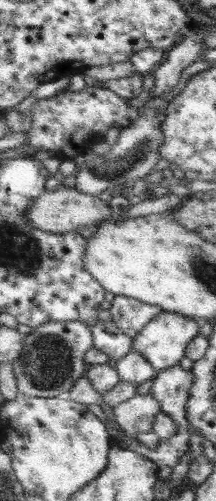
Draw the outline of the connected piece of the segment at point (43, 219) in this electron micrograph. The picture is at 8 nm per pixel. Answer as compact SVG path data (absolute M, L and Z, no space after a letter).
M63 185L55 191L45 190L39 197L36 197L26 217L35 227L52 233L75 233L77 228L85 228L88 225L97 226L105 220L115 218L108 201L99 199L97 195L78 191L75 187L68 188Z

